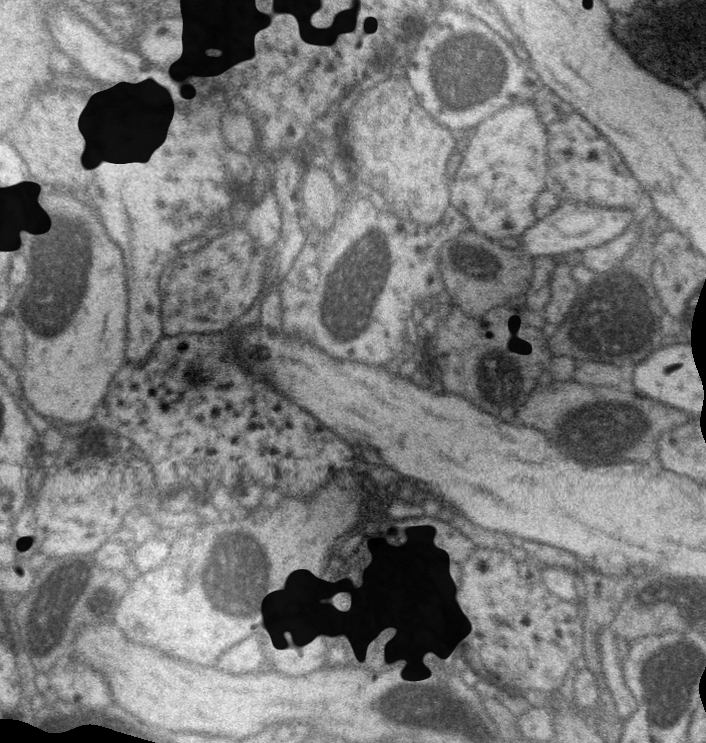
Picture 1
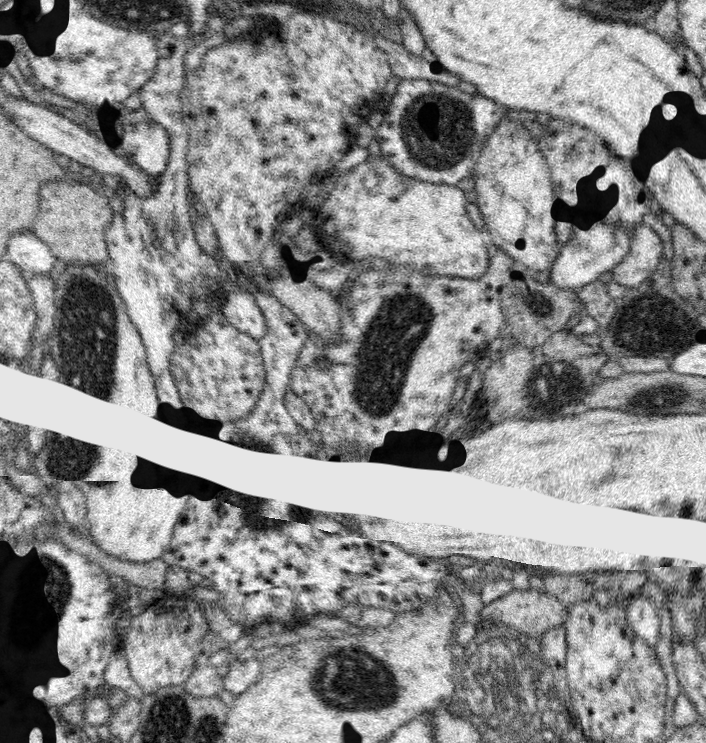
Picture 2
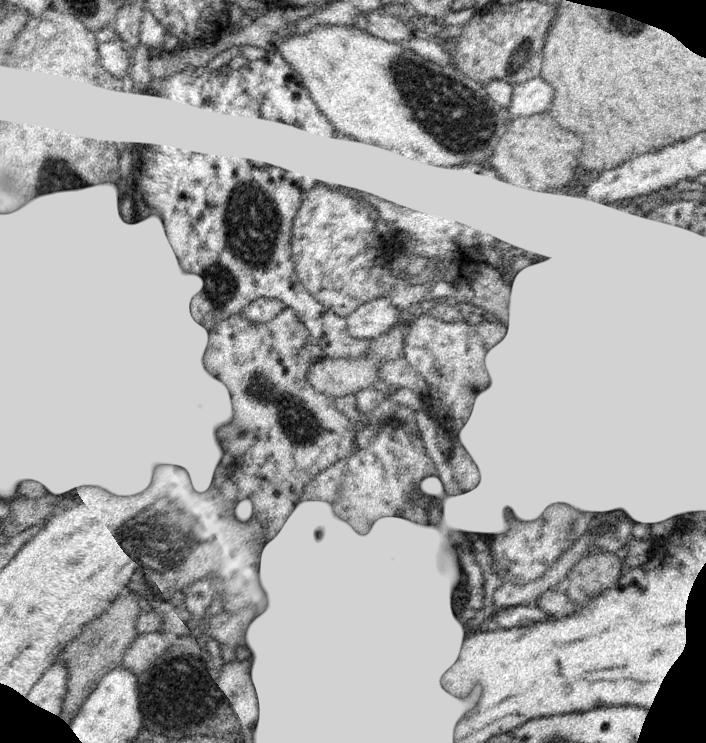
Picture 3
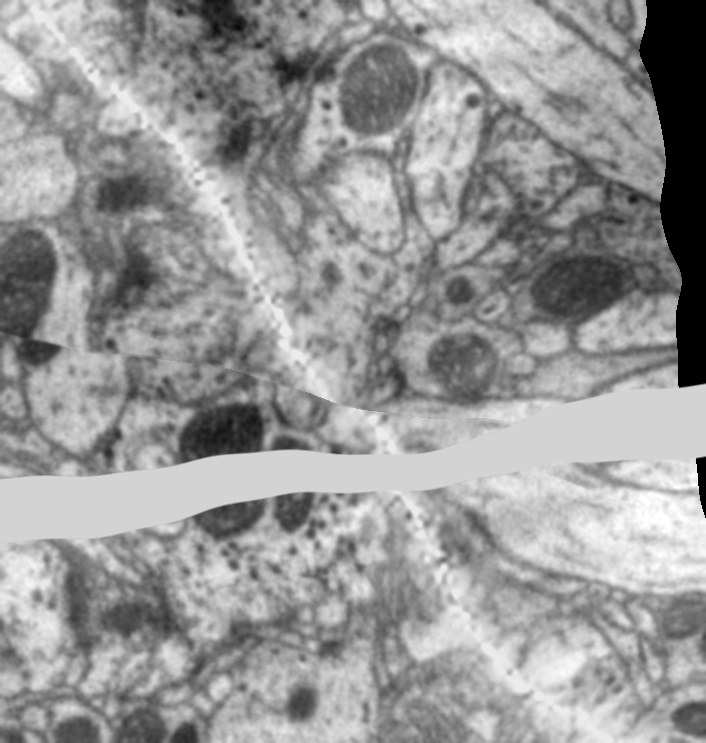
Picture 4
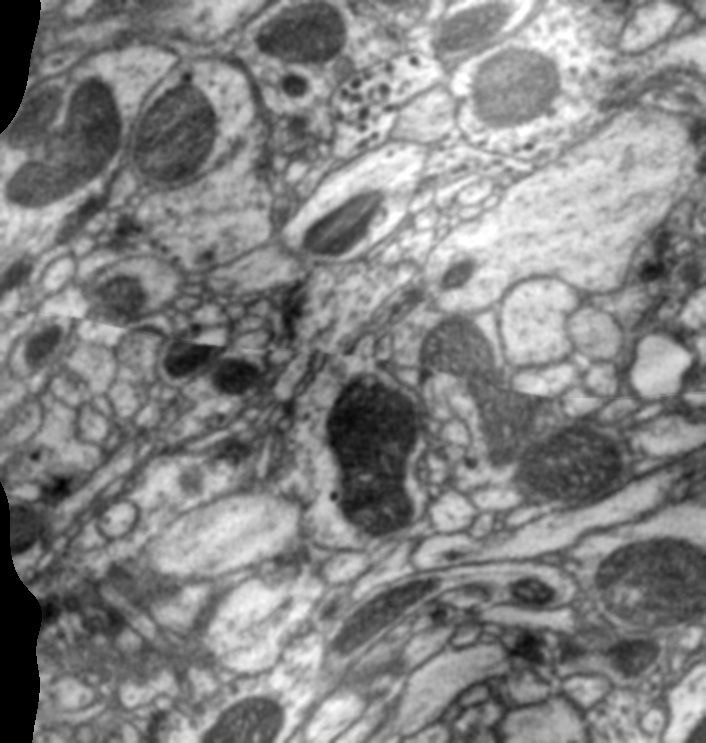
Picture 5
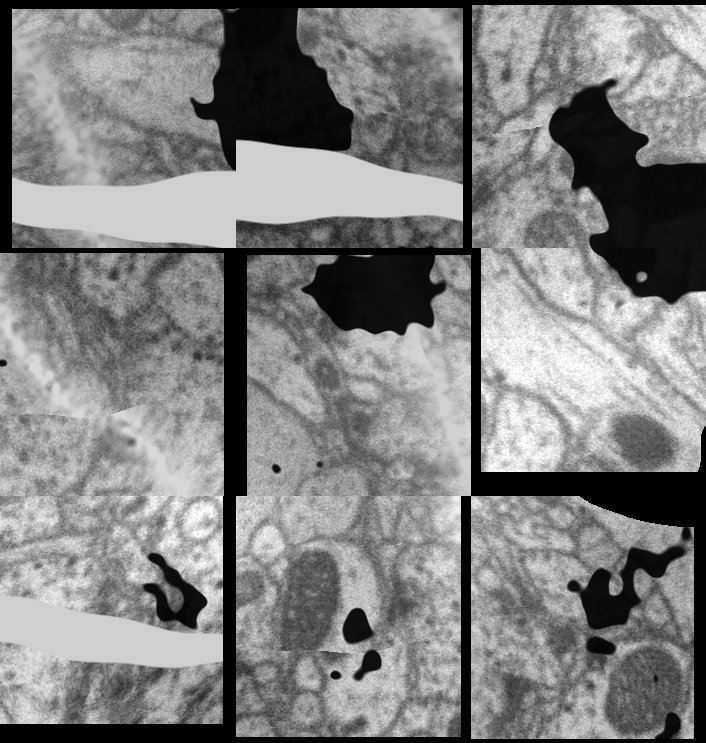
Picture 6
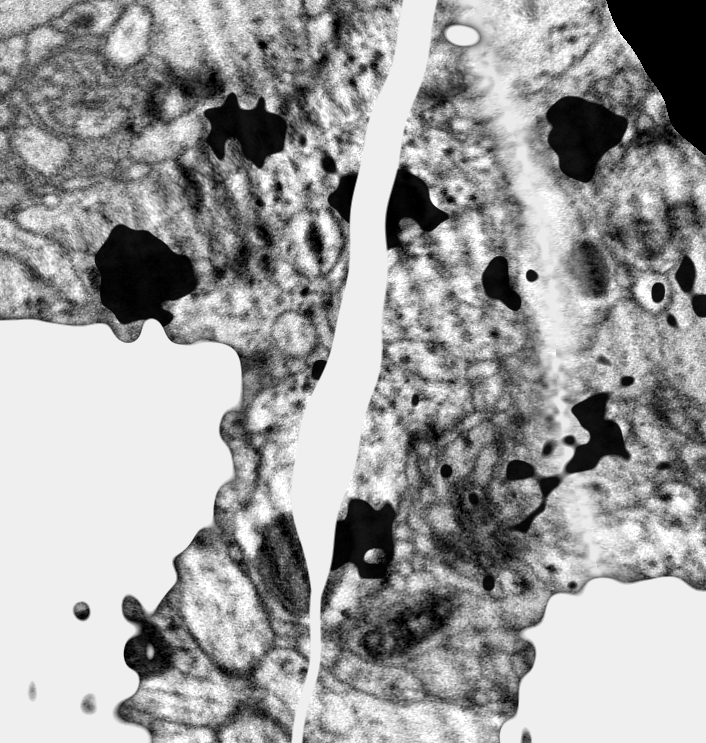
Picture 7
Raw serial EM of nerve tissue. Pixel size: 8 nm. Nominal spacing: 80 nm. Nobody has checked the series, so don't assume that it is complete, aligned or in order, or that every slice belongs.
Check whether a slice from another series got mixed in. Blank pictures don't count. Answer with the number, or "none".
5

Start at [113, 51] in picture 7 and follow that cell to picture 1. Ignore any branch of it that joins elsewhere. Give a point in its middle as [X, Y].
[246, 657]

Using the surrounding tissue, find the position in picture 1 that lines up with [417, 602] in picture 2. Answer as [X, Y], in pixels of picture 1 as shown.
[312, 488]

